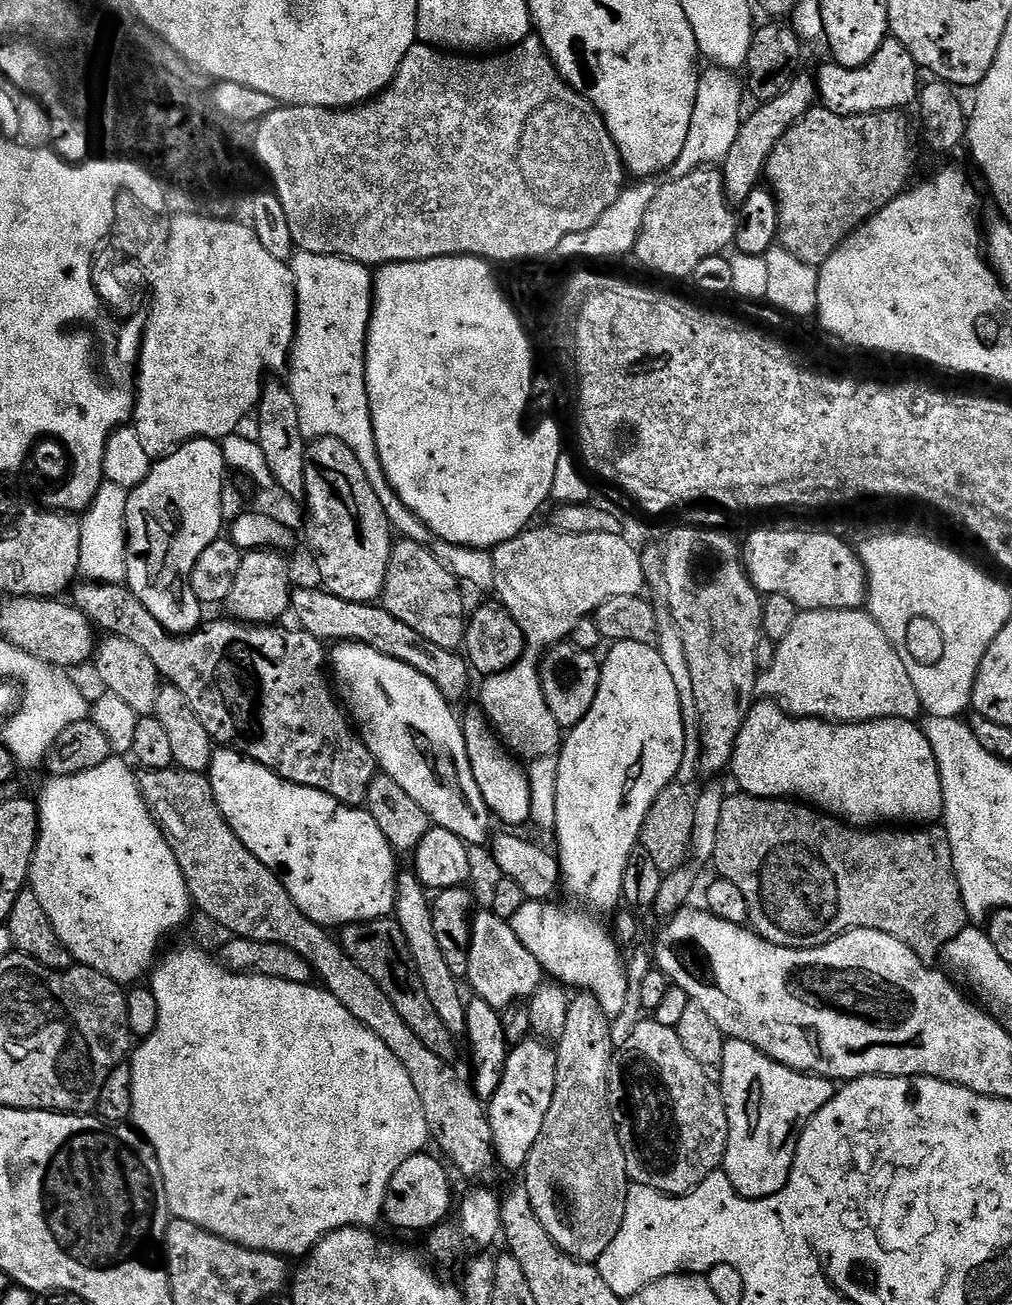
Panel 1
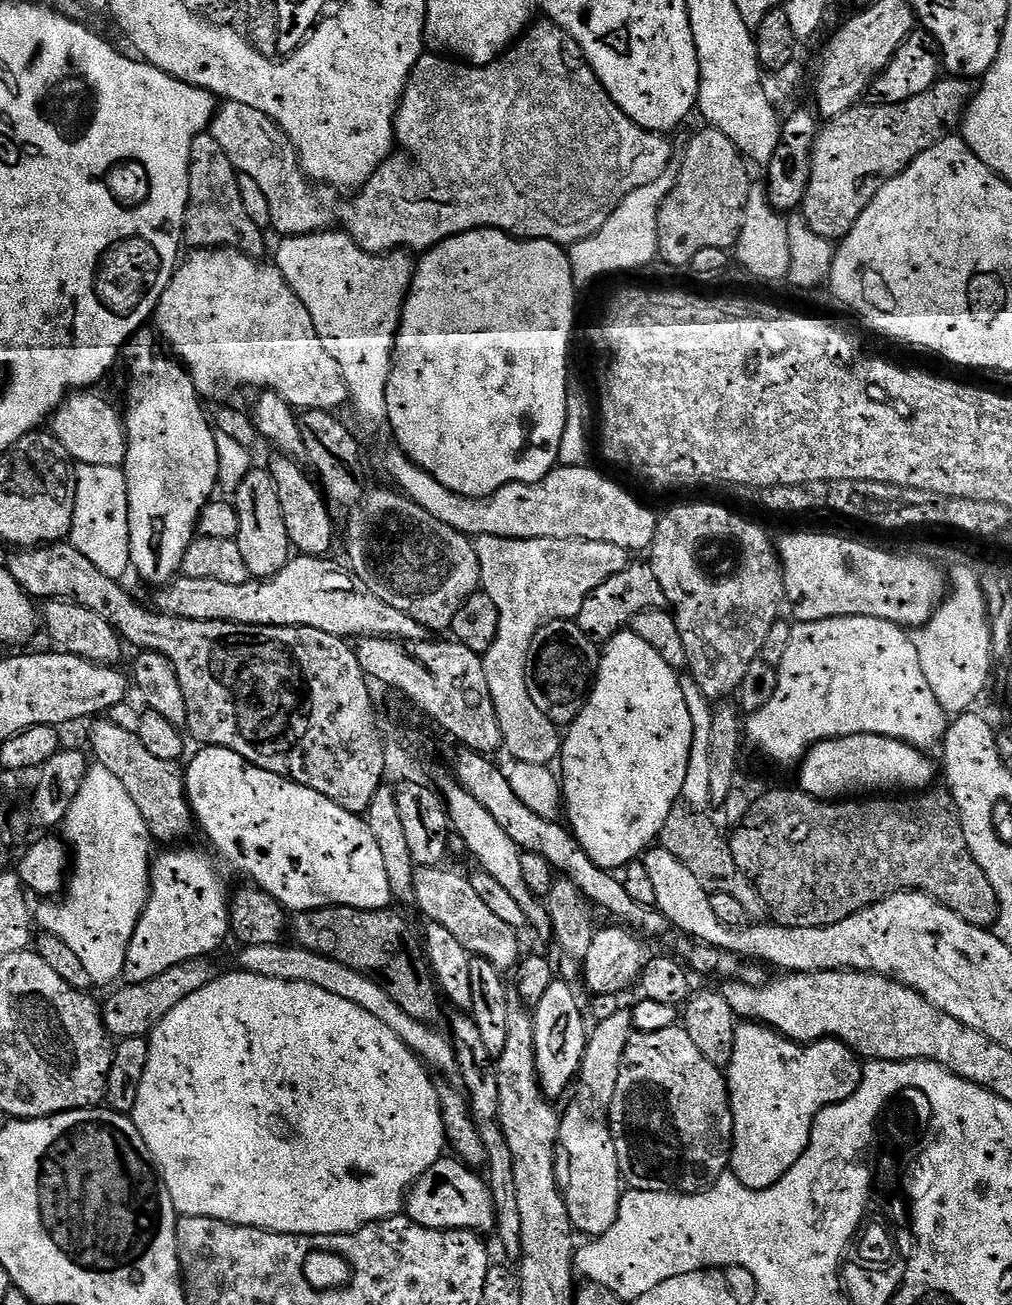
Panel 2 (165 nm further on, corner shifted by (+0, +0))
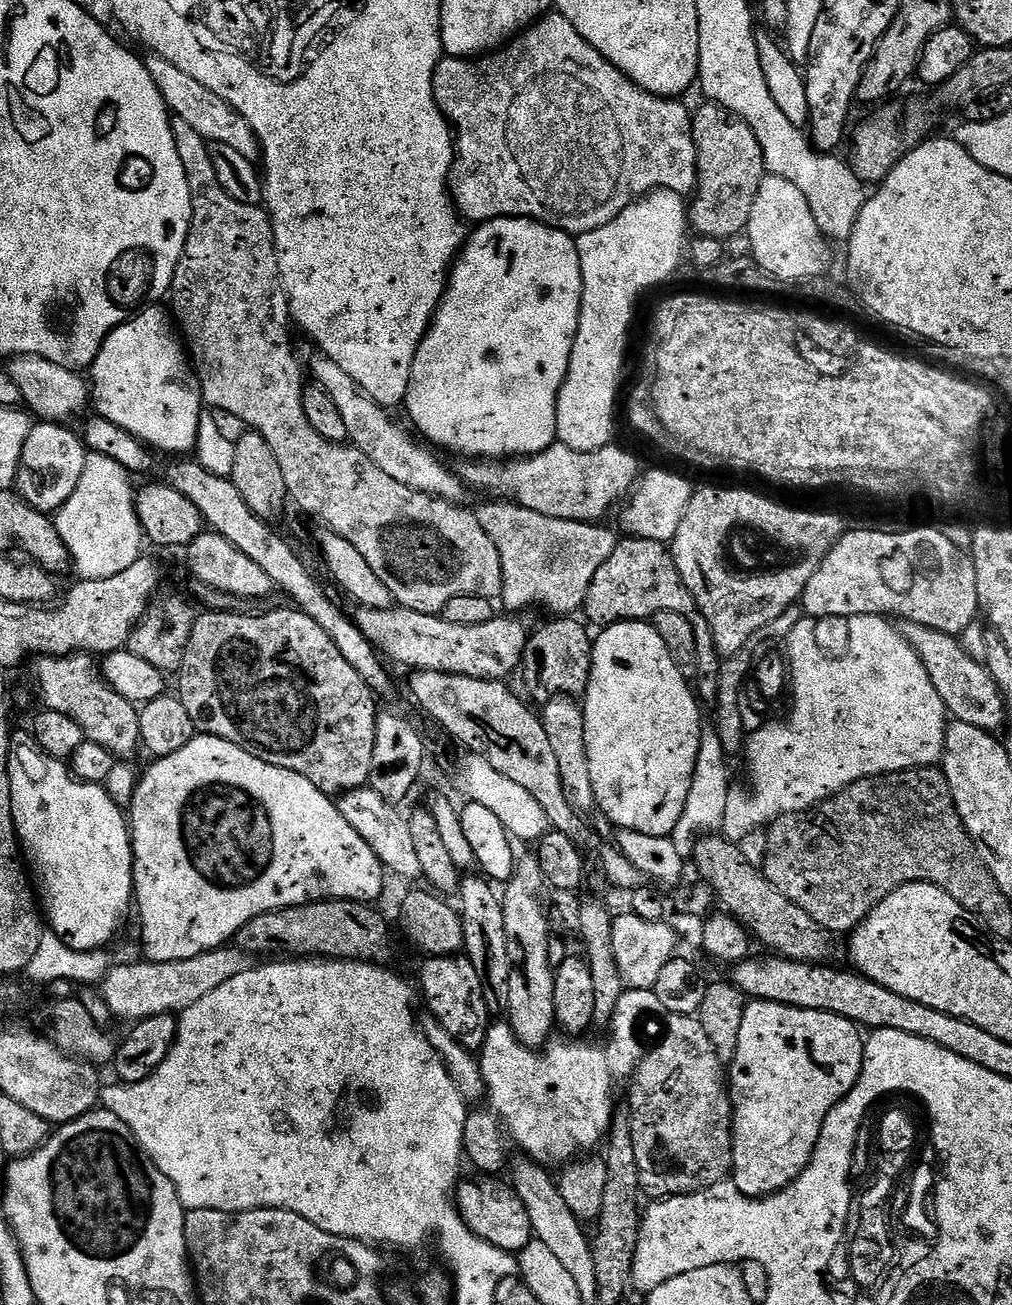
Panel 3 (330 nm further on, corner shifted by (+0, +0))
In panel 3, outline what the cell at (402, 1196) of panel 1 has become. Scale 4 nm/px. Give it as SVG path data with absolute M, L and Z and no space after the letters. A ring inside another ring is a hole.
M480 1174L477 1180L461 1179L454 1197L456 1206L460 1210L460 1217L466 1226L478 1238L498 1246L504 1252L519 1254L534 1238L530 1226L530 1214L526 1214L526 1206L522 1206L522 1198L518 1198L511 1183L504 1184L492 1174Z

